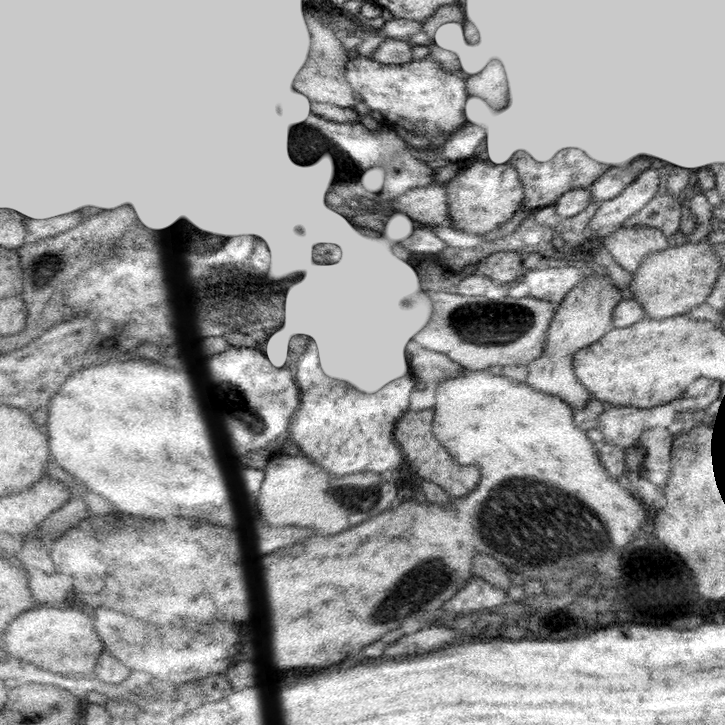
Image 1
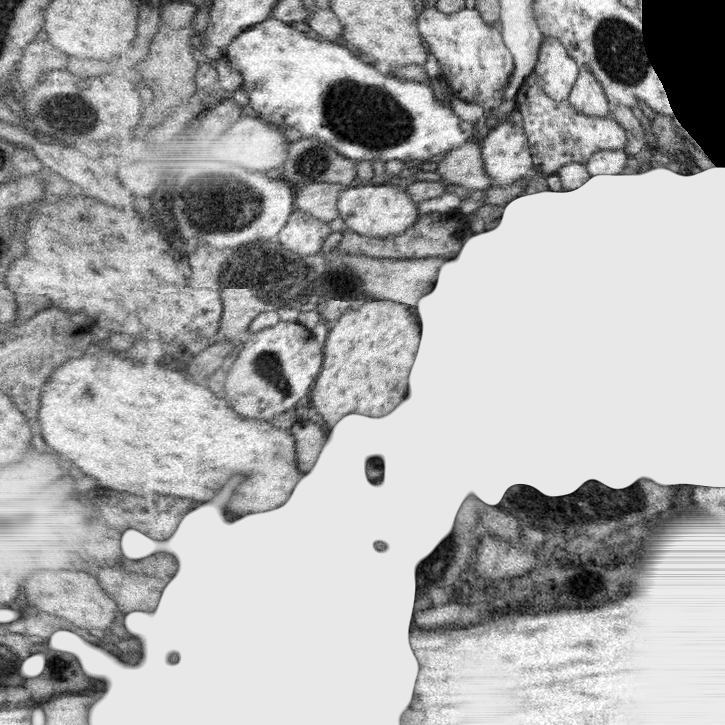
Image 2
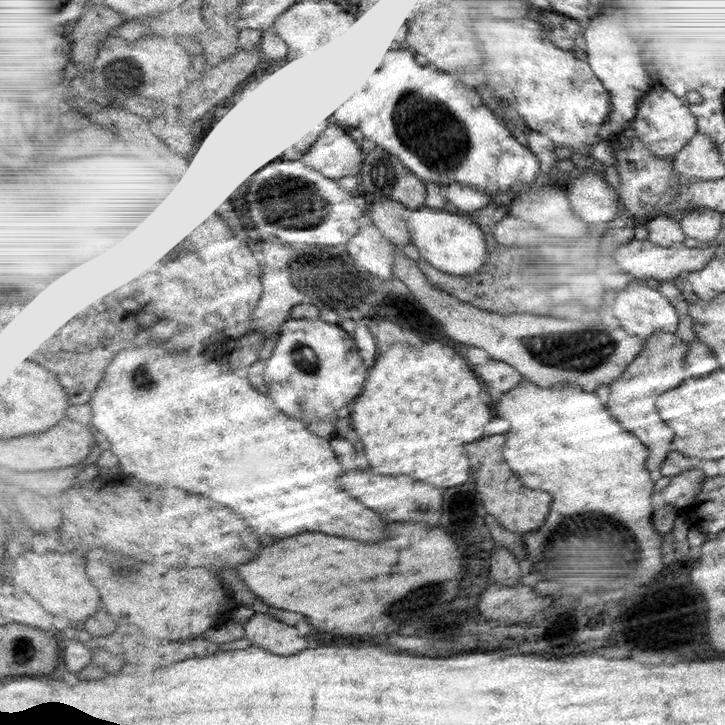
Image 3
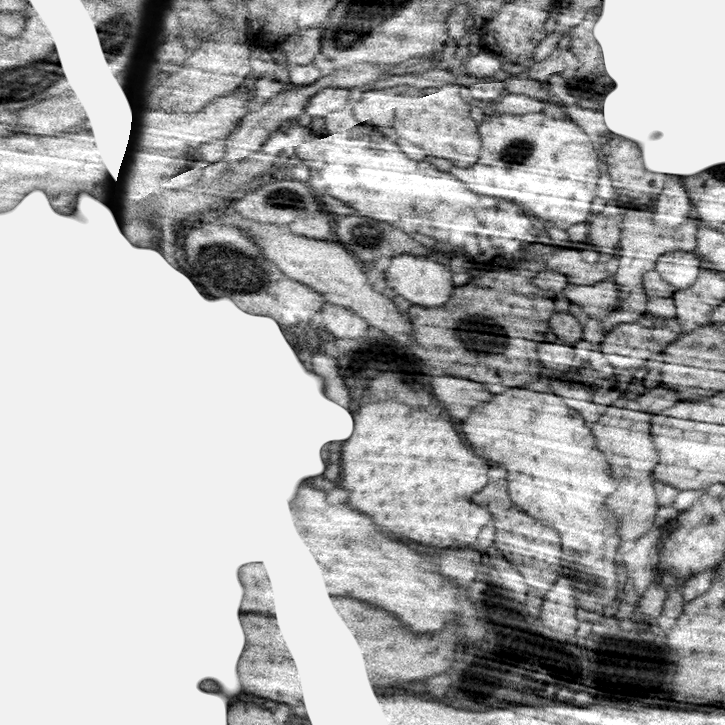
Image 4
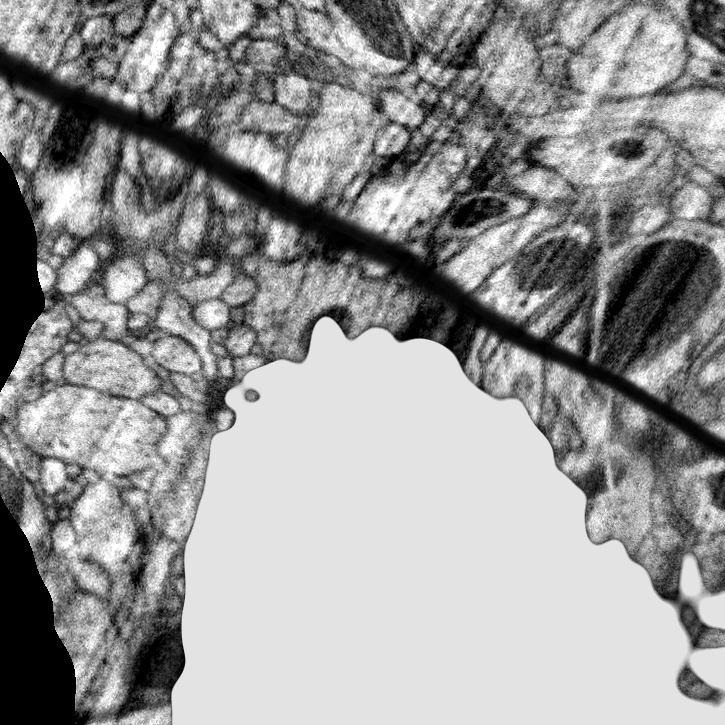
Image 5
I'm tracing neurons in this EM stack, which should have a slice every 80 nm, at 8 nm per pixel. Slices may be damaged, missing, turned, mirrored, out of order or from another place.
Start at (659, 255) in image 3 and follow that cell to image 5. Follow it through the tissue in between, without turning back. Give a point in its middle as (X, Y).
(214, 315)

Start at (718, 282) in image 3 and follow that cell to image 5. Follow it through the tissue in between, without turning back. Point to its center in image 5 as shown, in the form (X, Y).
(90, 304)

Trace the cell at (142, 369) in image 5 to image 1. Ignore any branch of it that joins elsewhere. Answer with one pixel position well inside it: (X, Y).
(672, 283)

